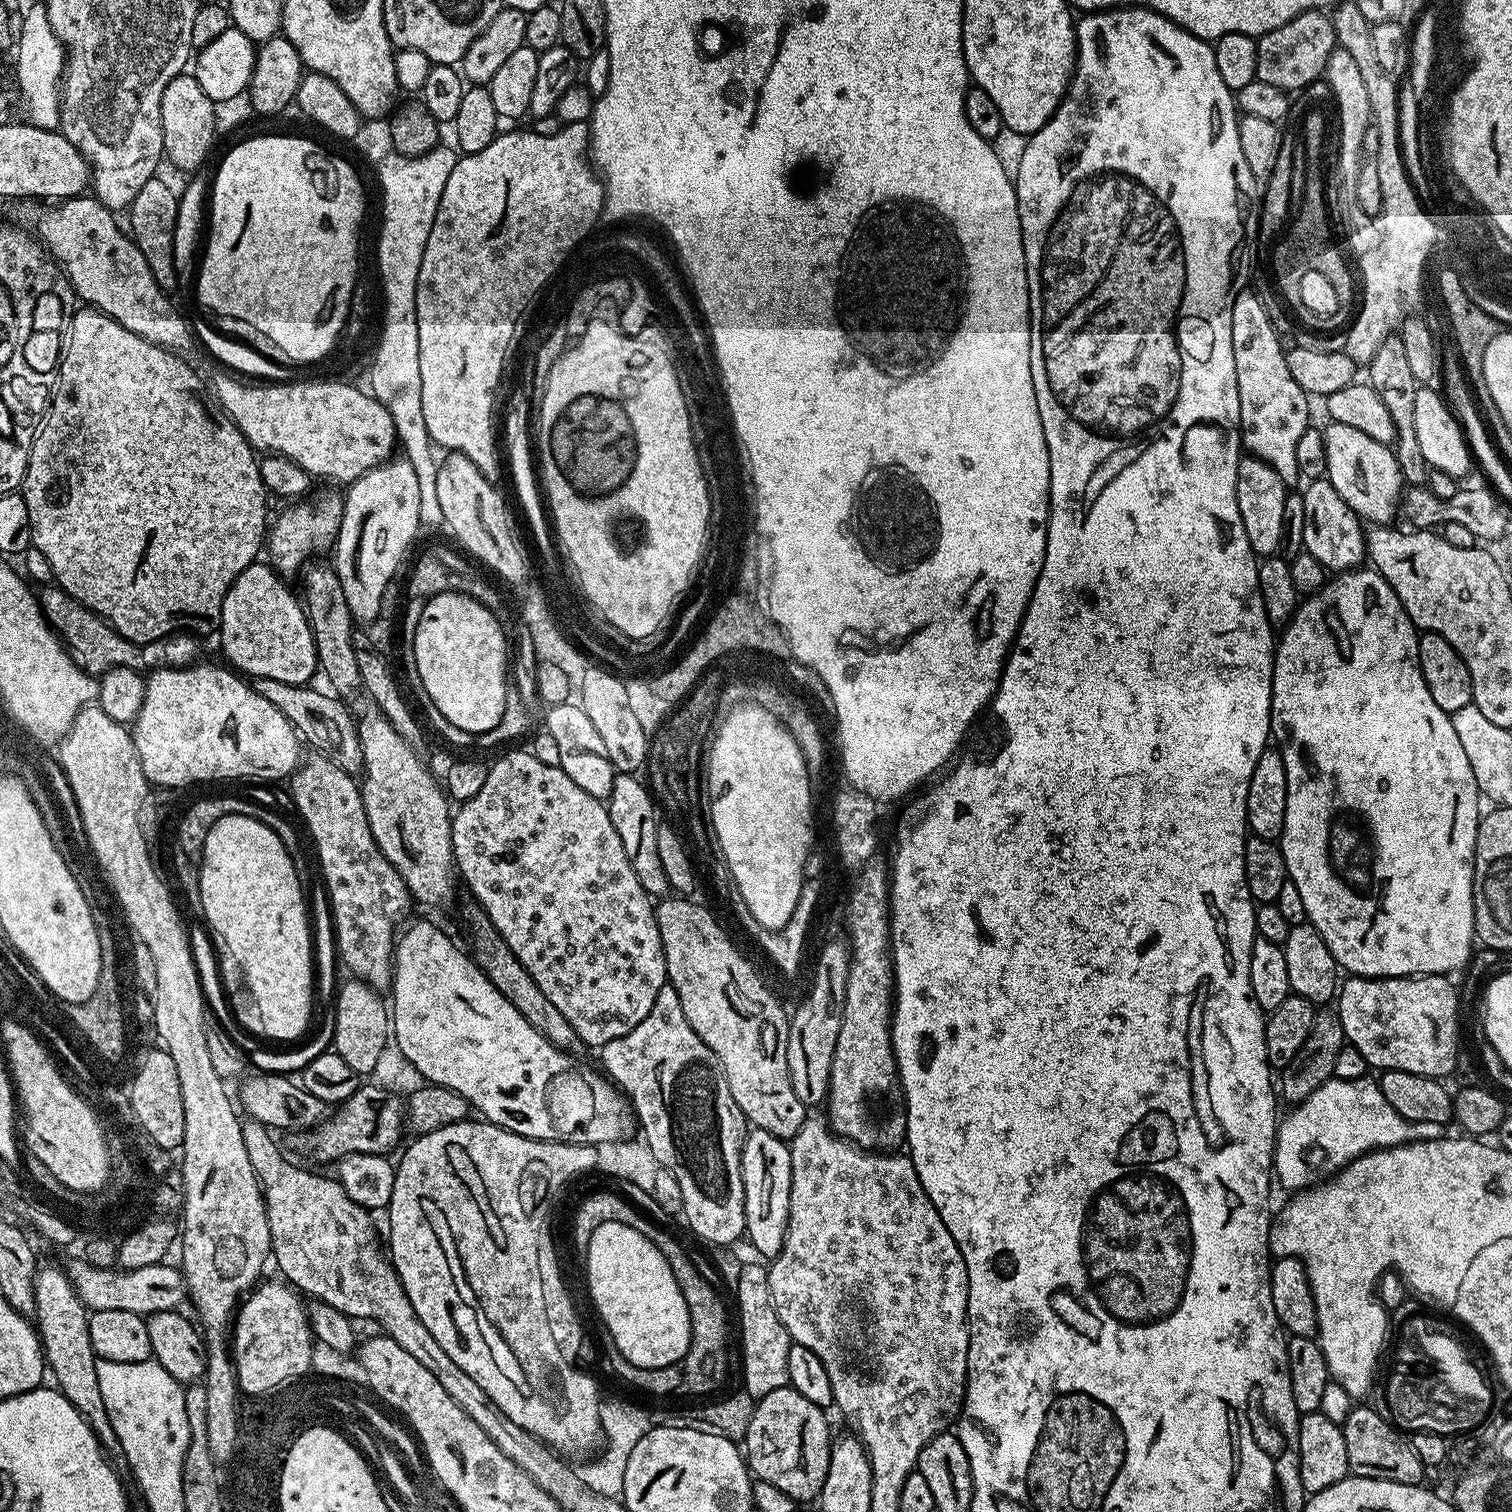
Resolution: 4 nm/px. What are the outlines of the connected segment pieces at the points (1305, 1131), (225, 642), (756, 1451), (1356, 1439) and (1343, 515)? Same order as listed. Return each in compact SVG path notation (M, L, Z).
M1335 1078L1327 1080L1322 1086L1318 1086L1318 1090L1314 1090L1314 1094L1310 1094L1301 1104L1295 1105L1291 1109L1292 1113L1288 1117L1279 1121L1276 1130L1276 1150L1274 1153L1274 1176L1280 1179L1280 1184L1284 1188L1289 1188L1289 1193L1295 1194L1305 1188L1314 1188L1317 1184L1324 1183L1325 1180L1336 1175L1340 1169L1346 1167L1351 1160L1356 1160L1360 1156L1365 1156L1368 1152L1375 1152L1377 1148L1393 1148L1399 1144L1411 1144L1414 1140L1439 1140L1445 1135L1445 1125L1438 1122L1414 1122L1410 1123L1406 1118L1402 1118L1402 1114L1398 1114L1394 1110L1394 1106L1390 1106L1390 1102L1386 1102L1386 1098L1382 1098L1382 1090L1379 1083L1375 1079L1365 1078L1362 1080L1337 1080Z
M263 563L242 570L222 602L218 633L224 656L245 677L261 676L286 684L307 685L311 676L317 674L318 665L305 605L299 599L296 601L279 572Z
M791 1386L779 1387L759 1397L754 1417L742 1444L749 1471L797 1503L815 1501L829 1470L832 1437L825 1411Z
M1356 1406L1353 1407L1350 1418L1346 1418L1346 1422L1342 1425L1346 1438L1346 1458L1348 1459L1349 1473L1362 1478L1378 1478L1386 1482L1423 1485L1426 1469L1423 1462L1420 1461L1416 1447L1412 1445L1411 1439L1383 1411L1381 1412L1375 1412L1372 1408Z
M1326 478L1311 481L1303 489L1305 500L1305 538L1303 551L1309 552L1322 566L1332 574L1339 574L1365 563L1368 543L1364 540L1366 531L1356 511L1346 502L1342 502L1342 494L1334 490L1334 486Z

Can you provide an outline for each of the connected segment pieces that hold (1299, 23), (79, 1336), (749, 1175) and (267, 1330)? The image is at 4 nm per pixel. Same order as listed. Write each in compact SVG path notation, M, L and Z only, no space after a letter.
M1320 10L1298 14L1290 18L1290 22L1278 26L1278 30L1270 30L1256 40L1256 79L1270 82L1270 86L1278 86L1283 92L1295 94L1299 88L1304 88L1323 77L1324 68L1335 47L1337 42L1331 15Z
M41 1263L36 1269L36 1281L34 1282L34 1296L36 1298L36 1311L34 1313L34 1322L38 1327L40 1334L40 1342L44 1345L44 1363L50 1369L50 1376L52 1376L56 1381L54 1381L55 1387L67 1398L67 1400L72 1403L74 1410L78 1410L78 1414L82 1414L82 1418L86 1418L86 1422L90 1426L90 1430L94 1430L94 1434L100 1447L104 1449L109 1461L113 1465L120 1466L124 1464L124 1451L122 1446L118 1442L118 1434L114 1434L114 1426L110 1426L110 1414L106 1414L106 1405L102 1403L102 1389L98 1386L98 1370L96 1369L97 1354L96 1351L92 1348L92 1343L90 1342L90 1330L88 1329L88 1318L90 1315L89 1309L85 1308L84 1304L80 1300L80 1295L76 1292L76 1287L70 1282L67 1271L63 1267L60 1268L56 1264L44 1264Z
M752 1128L745 1135L742 1150L742 1182L744 1183L744 1231L746 1240L756 1247L760 1256L774 1258L784 1245L790 1214L790 1147L761 1128Z
M261 1283L239 1305L234 1316L234 1323L230 1328L230 1351L232 1364L236 1367L236 1383L239 1391L248 1396L264 1396L275 1388L287 1385L309 1375L308 1367L312 1364L312 1344L314 1337L312 1327L308 1324L308 1310L301 1293L287 1283L264 1284Z

